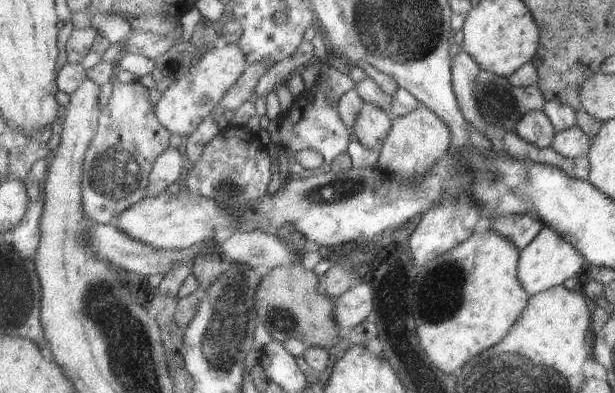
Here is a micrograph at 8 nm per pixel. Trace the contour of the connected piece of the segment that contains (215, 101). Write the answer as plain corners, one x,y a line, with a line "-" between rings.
237,43
219,45
207,51
203,57
197,59
197,63
189,71
179,73
177,81
165,93
161,93
161,101
157,103
157,115
171,133
179,133
181,137
193,135
197,127
209,119
213,109
219,111
221,99
227,95
227,91
235,87
235,83
247,69
249,69
247,57

